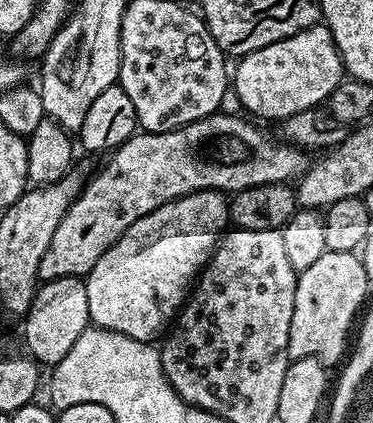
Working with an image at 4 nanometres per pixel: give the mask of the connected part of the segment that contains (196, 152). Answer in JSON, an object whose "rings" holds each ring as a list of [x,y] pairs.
{"rings":[[[218,112],[207,116],[203,120],[195,120],[191,124],[187,124],[178,130],[171,132],[163,132],[162,134],[147,134],[138,132],[133,137],[128,138],[121,146],[112,151],[108,155],[109,158],[105,162],[105,167],[98,172],[94,178],[90,177],[85,183],[85,187],[81,189],[81,194],[76,198],[72,204],[67,208],[67,212],[63,216],[63,220],[59,220],[59,228],[55,228],[55,232],[51,236],[51,244],[47,244],[47,252],[43,252],[43,260],[39,260],[38,279],[42,283],[50,282],[56,278],[76,278],[78,276],[88,275],[89,269],[99,260],[99,256],[103,256],[103,252],[107,252],[119,240],[119,236],[123,236],[123,232],[127,228],[131,228],[131,224],[135,224],[135,220],[139,220],[143,216],[147,216],[151,212],[155,212],[155,208],[159,208],[163,204],[167,204],[176,198],[182,198],[188,194],[194,194],[200,190],[220,190],[222,192],[236,192],[238,190],[246,190],[247,188],[255,188],[259,184],[275,184],[276,182],[283,182],[286,184],[293,184],[301,178],[307,169],[306,151],[302,150],[300,146],[292,145],[280,137],[268,134],[265,130],[260,130],[256,126],[256,121],[250,120],[248,117],[236,118],[233,114],[225,114],[226,112]]]}

